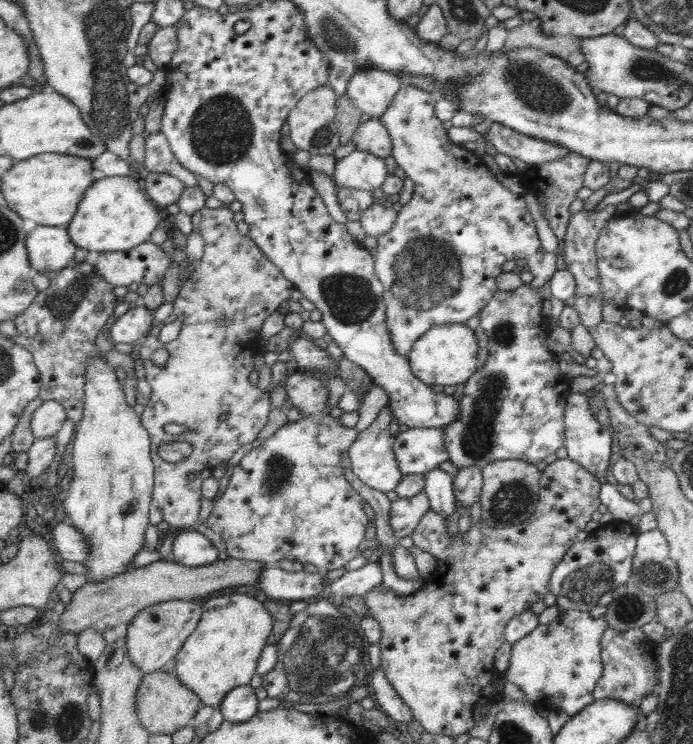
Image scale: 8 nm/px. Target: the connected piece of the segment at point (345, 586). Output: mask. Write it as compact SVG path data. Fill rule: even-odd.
M366 563L361 568L349 570L340 578L329 584L334 595L344 598L353 596L364 597L372 592L375 586L383 582L381 566L379 563Z

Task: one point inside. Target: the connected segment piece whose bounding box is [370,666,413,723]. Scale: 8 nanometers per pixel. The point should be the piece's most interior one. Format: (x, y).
(387, 698)

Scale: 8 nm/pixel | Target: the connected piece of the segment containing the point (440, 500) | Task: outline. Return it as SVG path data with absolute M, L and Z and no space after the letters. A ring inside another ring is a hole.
M437 467L424 474L424 477L425 488L422 493L429 499L430 509L447 519L456 508L454 477Z

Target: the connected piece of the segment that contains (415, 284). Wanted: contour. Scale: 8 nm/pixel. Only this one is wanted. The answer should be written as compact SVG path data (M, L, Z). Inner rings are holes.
M405 84L399 88L399 91L394 95L393 101L390 103L390 108L386 108L386 112L378 118L380 123L386 127L390 138L393 142L393 153L391 156L395 158L398 167L402 168L408 178L414 181L414 191L412 198L403 204L400 211L397 212L396 222L394 226L382 236L377 239L377 249L373 251L375 258L375 273L379 281L383 284L383 297L386 303L386 322L389 333L391 334L391 341L398 354L405 356L411 351L411 346L424 334L429 328L433 326L444 326L450 324L465 323L470 320L472 316L476 316L481 309L488 304L488 301L494 296L497 291L496 277L501 273L502 265L506 261L517 259L524 259L530 267L533 279L529 283L533 288L541 288L546 282L551 279L551 276L557 271L556 254L546 253L542 250L540 240L536 233L535 224L532 215L526 208L526 203L522 195L512 193L508 188L504 187L490 169L484 163L482 157L479 157L475 151L469 151L464 146L461 147L453 143L447 136L447 131L444 129L443 122L441 122L435 115L434 105L437 98L432 93L420 90L415 86L406 86Z

